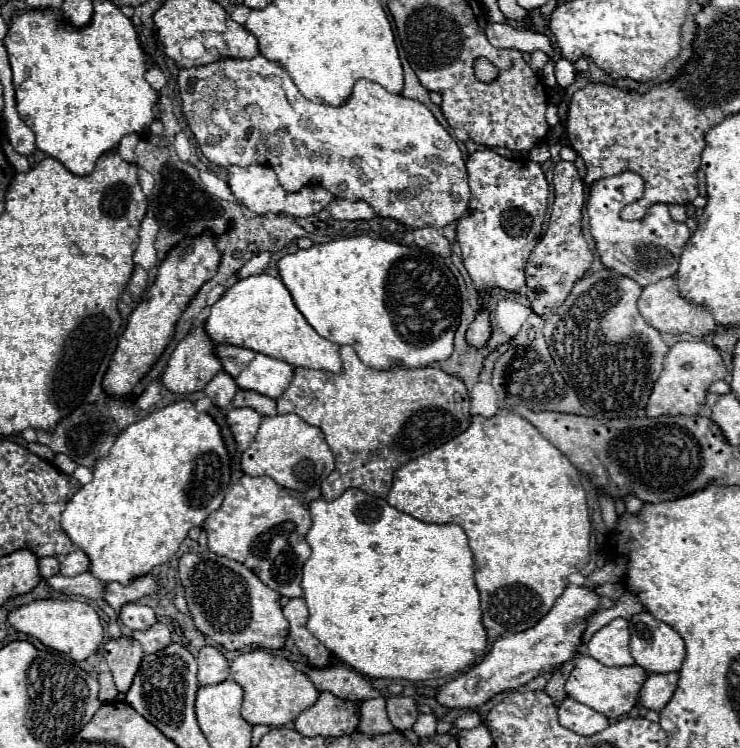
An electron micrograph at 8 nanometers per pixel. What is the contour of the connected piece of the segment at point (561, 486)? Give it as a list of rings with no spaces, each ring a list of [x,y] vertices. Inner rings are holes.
[[[504,411],[498,413],[494,417],[472,417],[470,427],[456,435],[454,439],[446,441],[444,445],[436,447],[434,451],[406,463],[404,467],[400,467],[394,473],[394,481],[392,481],[392,489],[388,493],[388,503],[402,511],[402,513],[410,513],[414,519],[420,519],[424,523],[456,523],[460,525],[470,541],[470,549],[474,553],[474,567],[476,567],[476,585],[480,591],[480,601],[482,601],[482,613],[484,613],[484,627],[492,629],[500,635],[508,635],[508,633],[520,633],[526,631],[530,627],[534,627],[556,603],[556,599],[564,593],[566,585],[568,585],[568,577],[572,573],[580,573],[590,557],[590,517],[588,517],[588,505],[586,505],[586,493],[582,489],[580,483],[580,473],[578,469],[568,461],[568,457],[564,453],[560,453],[548,439],[542,437],[542,433],[524,417]]]

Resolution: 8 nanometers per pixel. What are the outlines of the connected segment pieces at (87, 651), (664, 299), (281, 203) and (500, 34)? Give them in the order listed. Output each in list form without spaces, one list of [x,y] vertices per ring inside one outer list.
[[[46,599],[46,601],[34,601],[28,603],[8,615],[10,625],[16,631],[22,631],[30,637],[36,637],[42,645],[70,655],[74,661],[84,661],[92,653],[98,651],[102,639],[104,639],[104,627],[100,623],[98,613],[92,605],[84,601],[60,601],[60,599]]]
[[[672,277],[662,279],[654,285],[648,285],[648,291],[642,291],[642,295],[638,299],[638,309],[640,309],[642,317],[660,333],[674,333],[674,335],[690,333],[694,337],[706,337],[716,331],[714,317],[704,307],[696,307],[696,305],[688,303],[686,299],[682,299]]]
[[[232,165],[232,167],[228,167],[228,185],[230,185],[232,195],[256,215],[284,213],[288,217],[310,217],[310,215],[322,211],[334,199],[334,195],[320,185],[308,185],[308,187],[302,187],[298,193],[288,193],[278,183],[276,173],[266,165],[250,165],[250,167]]]
[[[488,23],[486,37],[494,47],[500,49],[516,49],[516,47],[538,47],[540,51],[552,55],[552,45],[546,35],[532,33],[528,29],[514,29],[512,25],[504,23]]]

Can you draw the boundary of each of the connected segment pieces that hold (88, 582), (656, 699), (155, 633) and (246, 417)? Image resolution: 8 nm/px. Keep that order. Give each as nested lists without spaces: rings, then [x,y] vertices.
[[[80,573],[76,577],[64,577],[64,575],[54,575],[50,579],[46,579],[46,585],[58,593],[64,593],[64,595],[82,595],[82,597],[88,597],[88,599],[94,599],[102,611],[110,617],[110,621],[116,623],[118,619],[118,613],[108,607],[102,599],[104,595],[104,583],[100,579],[96,579],[92,573]]]
[[[652,673],[644,681],[638,701],[652,711],[662,711],[676,691],[678,673]]]
[[[156,623],[146,631],[132,631],[132,637],[142,645],[144,653],[156,653],[170,645],[170,629],[164,623]]]
[[[248,407],[230,409],[228,411],[226,423],[228,423],[228,427],[230,427],[232,435],[234,435],[234,441],[236,441],[236,445],[238,445],[240,451],[248,449],[248,445],[256,437],[260,421],[262,421],[262,415],[256,413],[254,409],[248,409]]]

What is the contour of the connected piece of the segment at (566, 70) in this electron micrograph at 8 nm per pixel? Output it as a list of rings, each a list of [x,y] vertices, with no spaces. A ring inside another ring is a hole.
[[[558,59],[556,61],[556,79],[558,79],[558,85],[560,87],[568,87],[574,83],[576,79],[576,71],[574,71],[574,65],[566,59]]]

